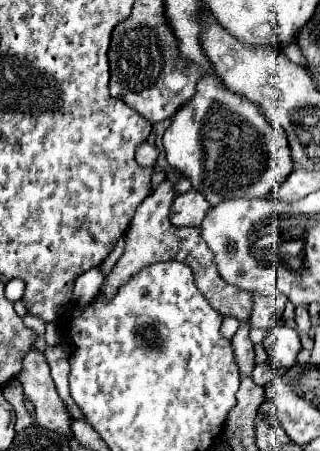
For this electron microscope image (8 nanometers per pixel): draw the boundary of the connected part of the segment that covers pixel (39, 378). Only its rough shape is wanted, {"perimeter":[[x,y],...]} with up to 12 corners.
{"perimeter":[[42,352],[22,356],[16,380],[38,426],[72,434]]}

